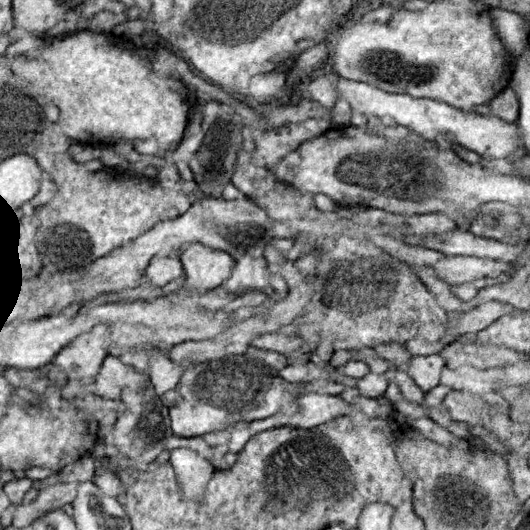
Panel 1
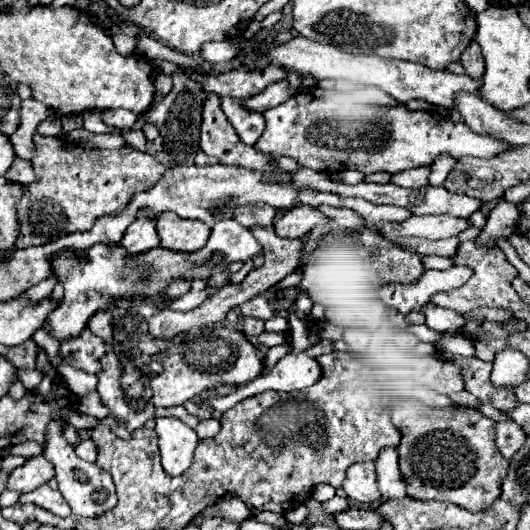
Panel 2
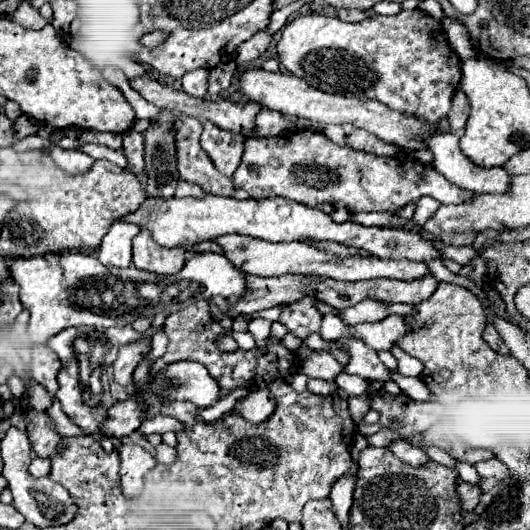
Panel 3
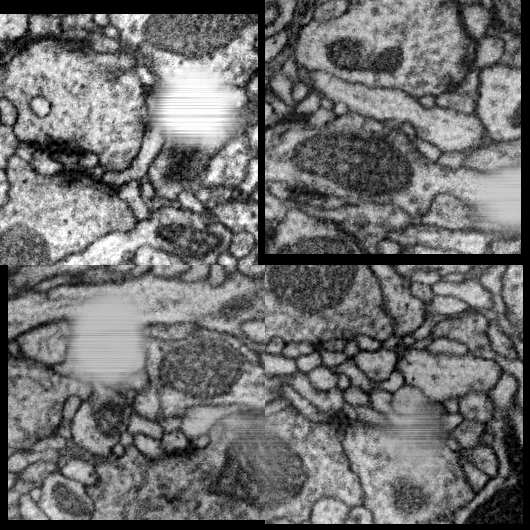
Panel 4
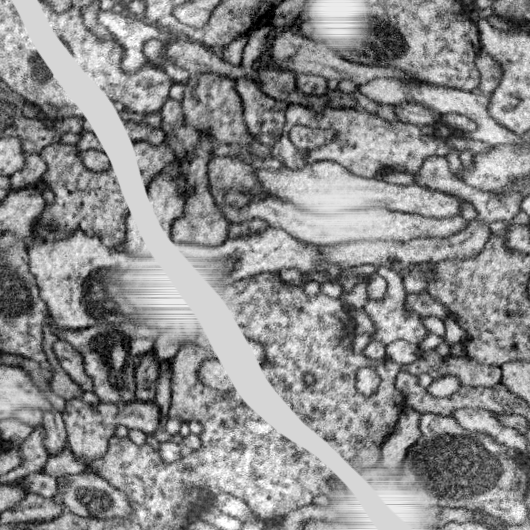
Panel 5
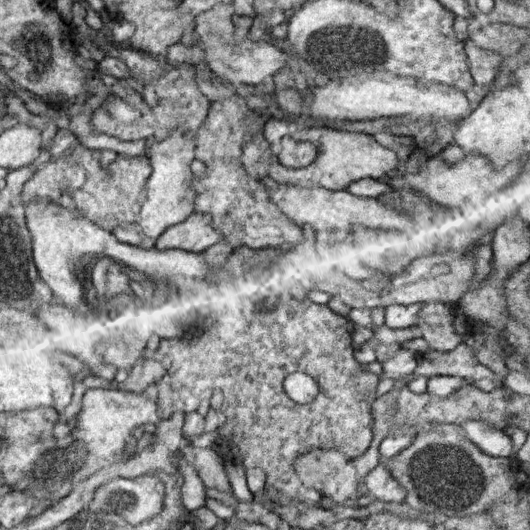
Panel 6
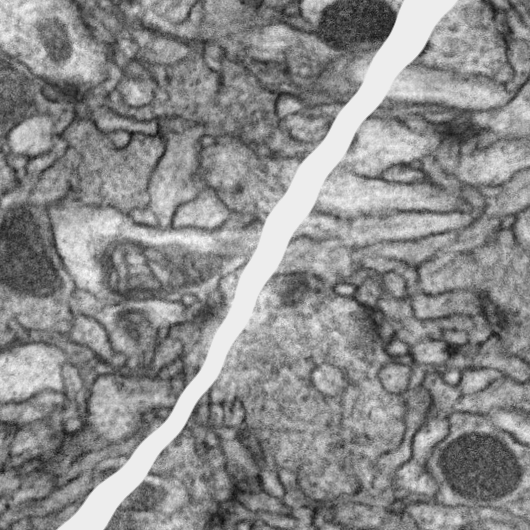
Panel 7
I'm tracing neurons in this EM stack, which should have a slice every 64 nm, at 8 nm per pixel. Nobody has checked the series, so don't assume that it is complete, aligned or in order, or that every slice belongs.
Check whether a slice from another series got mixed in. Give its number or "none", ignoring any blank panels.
none

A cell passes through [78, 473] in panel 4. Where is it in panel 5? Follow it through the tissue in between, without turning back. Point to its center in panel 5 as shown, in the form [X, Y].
[64, 465]

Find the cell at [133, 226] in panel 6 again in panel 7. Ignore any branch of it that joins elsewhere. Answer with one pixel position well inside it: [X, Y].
[144, 216]

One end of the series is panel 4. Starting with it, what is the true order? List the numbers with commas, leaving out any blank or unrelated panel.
4, 1, 2, 3, 5, 7, 6

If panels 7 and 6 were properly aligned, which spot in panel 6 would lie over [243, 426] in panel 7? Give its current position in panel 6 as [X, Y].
[216, 433]

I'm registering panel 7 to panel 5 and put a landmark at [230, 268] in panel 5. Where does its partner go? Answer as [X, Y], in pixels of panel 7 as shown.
[228, 255]

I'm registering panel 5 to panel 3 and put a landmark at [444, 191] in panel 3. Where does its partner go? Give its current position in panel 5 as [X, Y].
[482, 151]

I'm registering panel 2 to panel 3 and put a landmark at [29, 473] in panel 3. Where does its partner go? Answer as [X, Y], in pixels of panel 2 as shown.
[72, 455]

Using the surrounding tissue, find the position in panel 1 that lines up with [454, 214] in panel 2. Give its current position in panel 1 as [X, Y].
[481, 258]

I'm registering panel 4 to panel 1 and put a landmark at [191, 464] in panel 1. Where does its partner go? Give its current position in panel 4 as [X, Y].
[155, 447]

